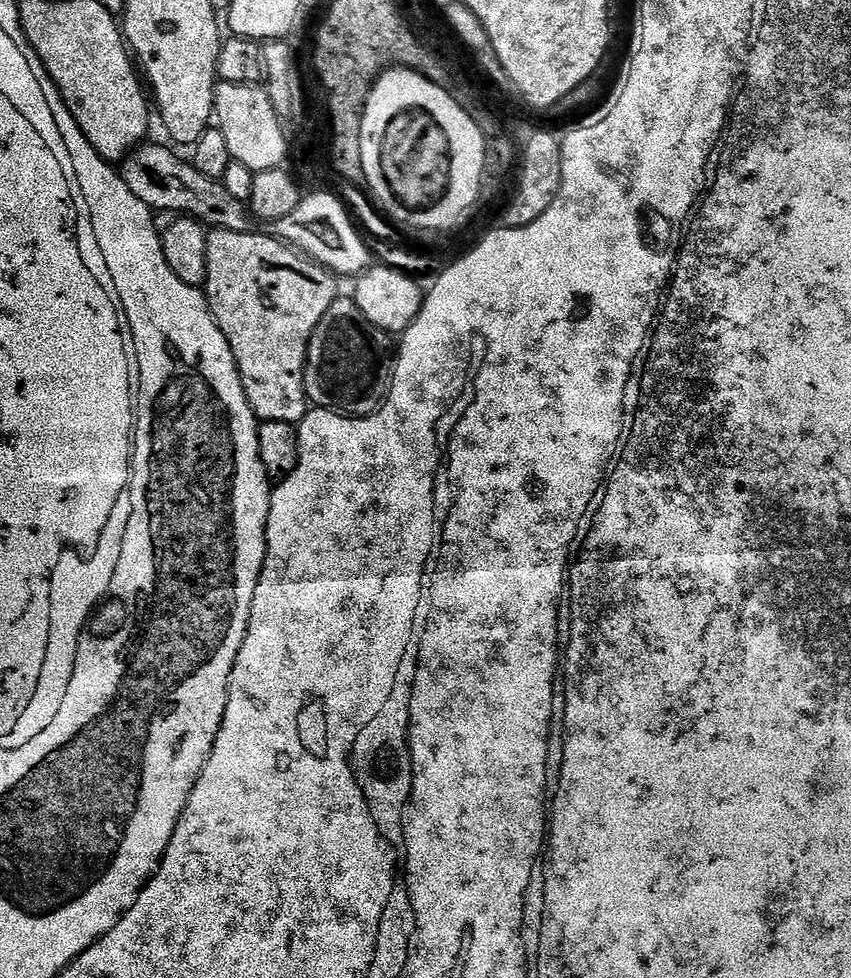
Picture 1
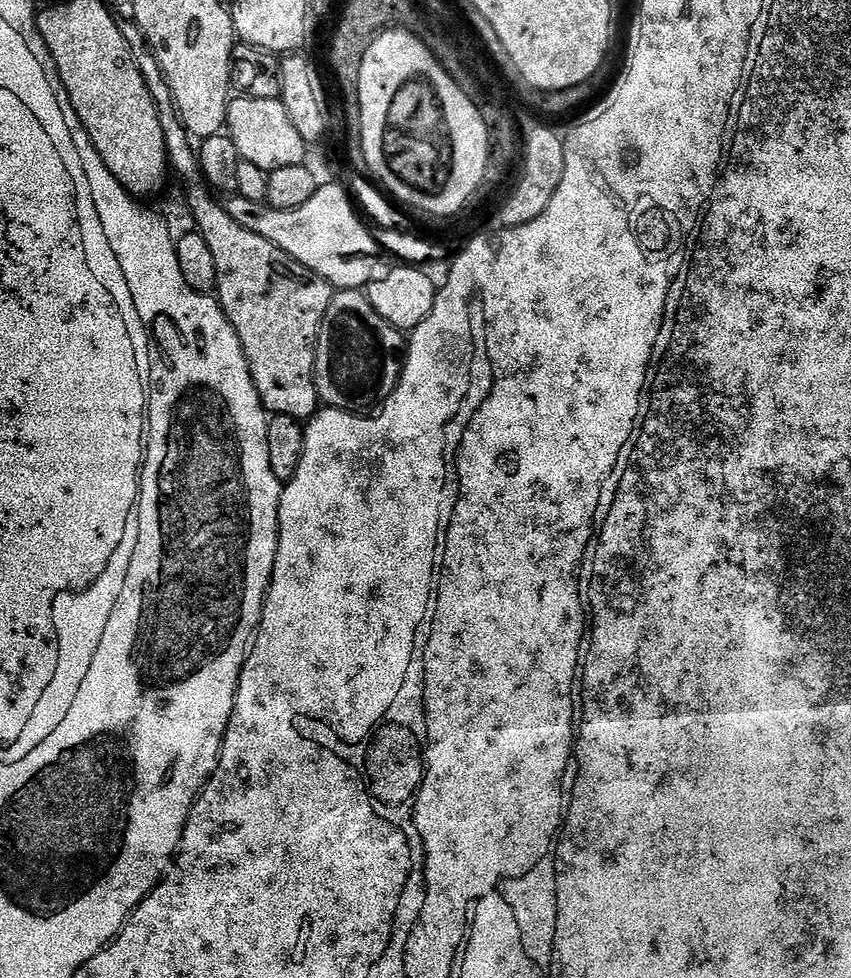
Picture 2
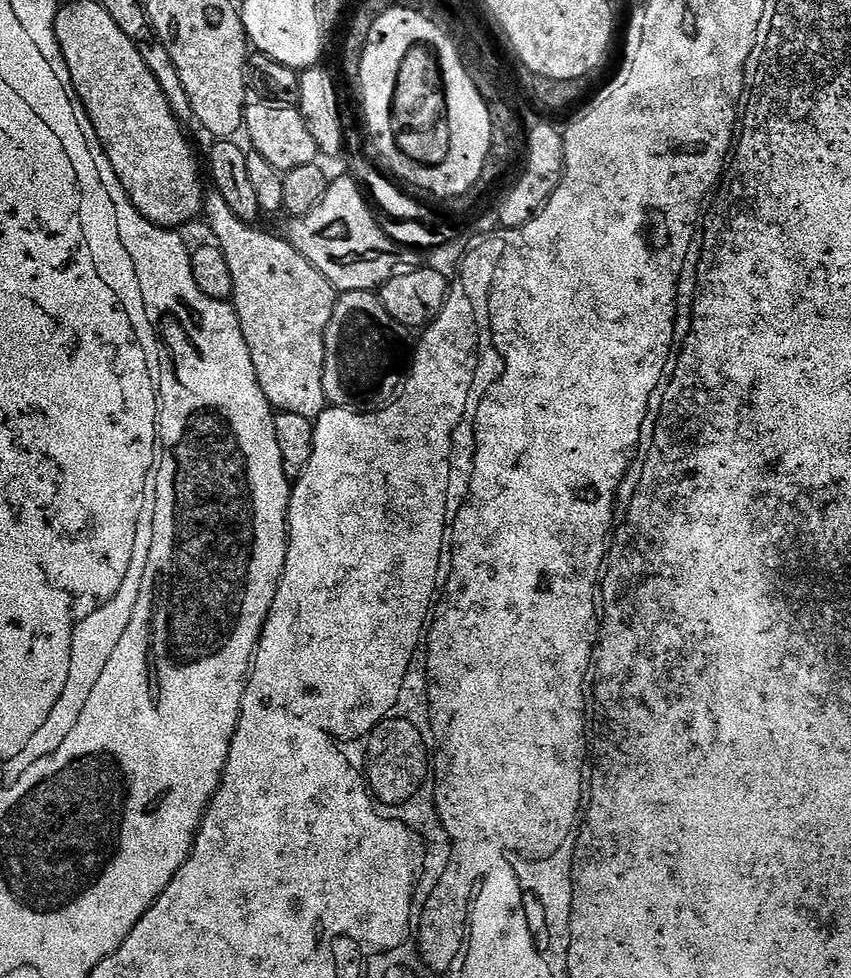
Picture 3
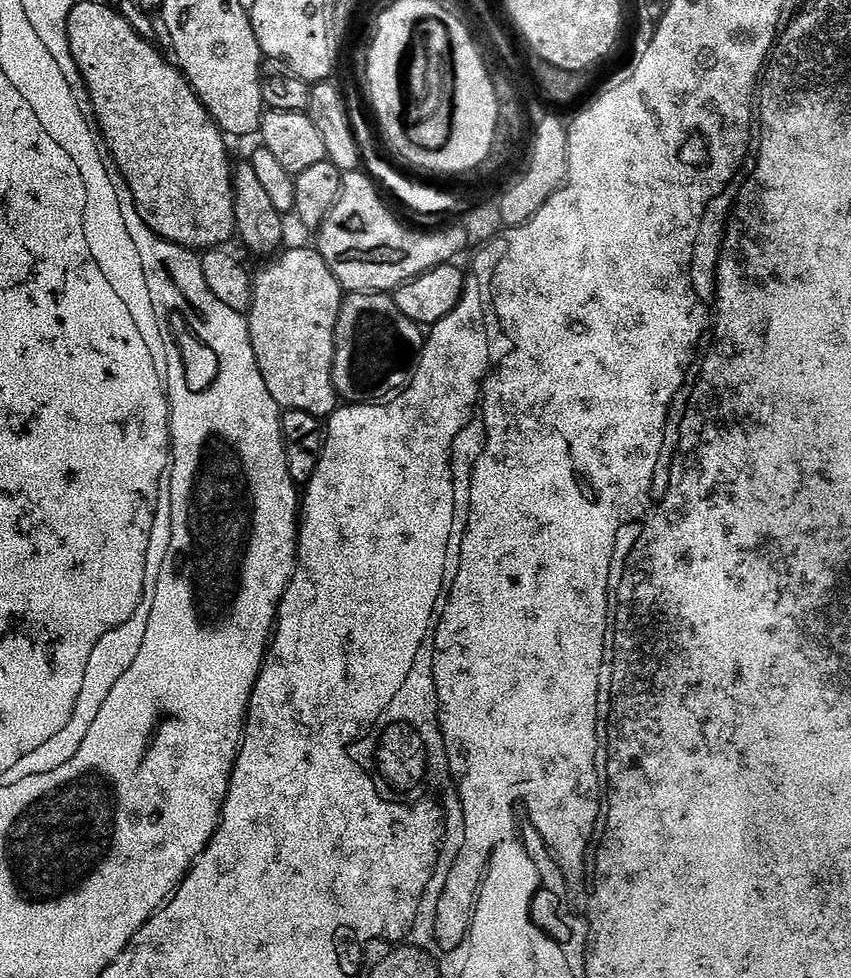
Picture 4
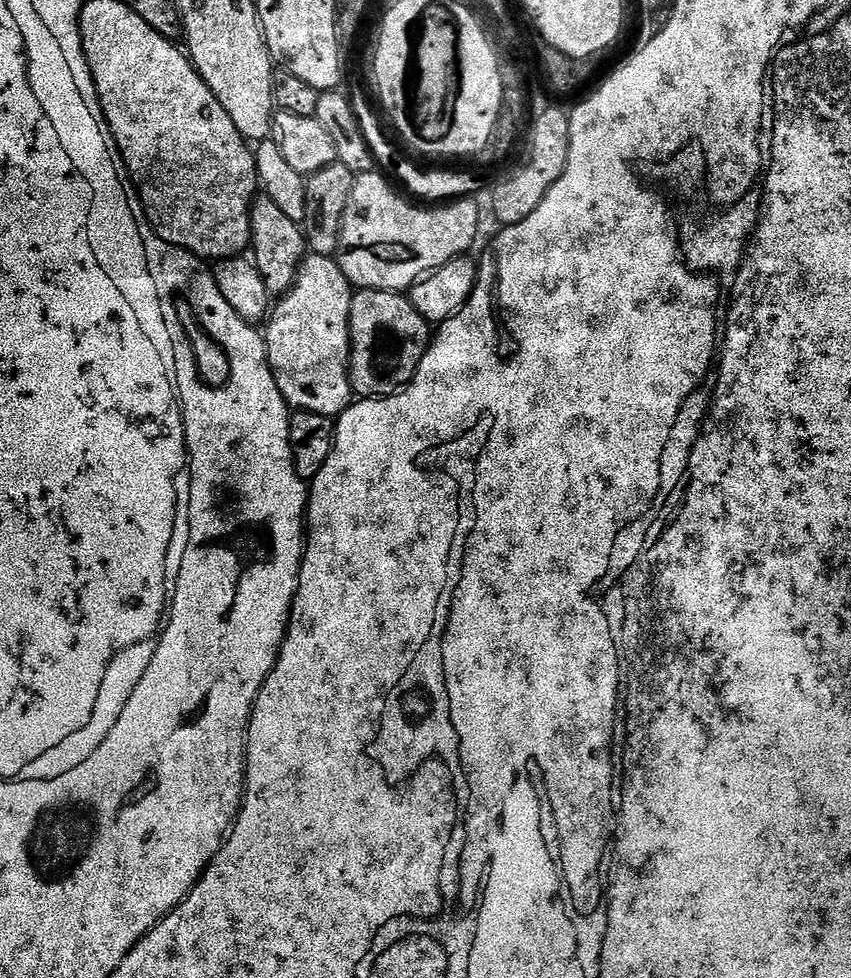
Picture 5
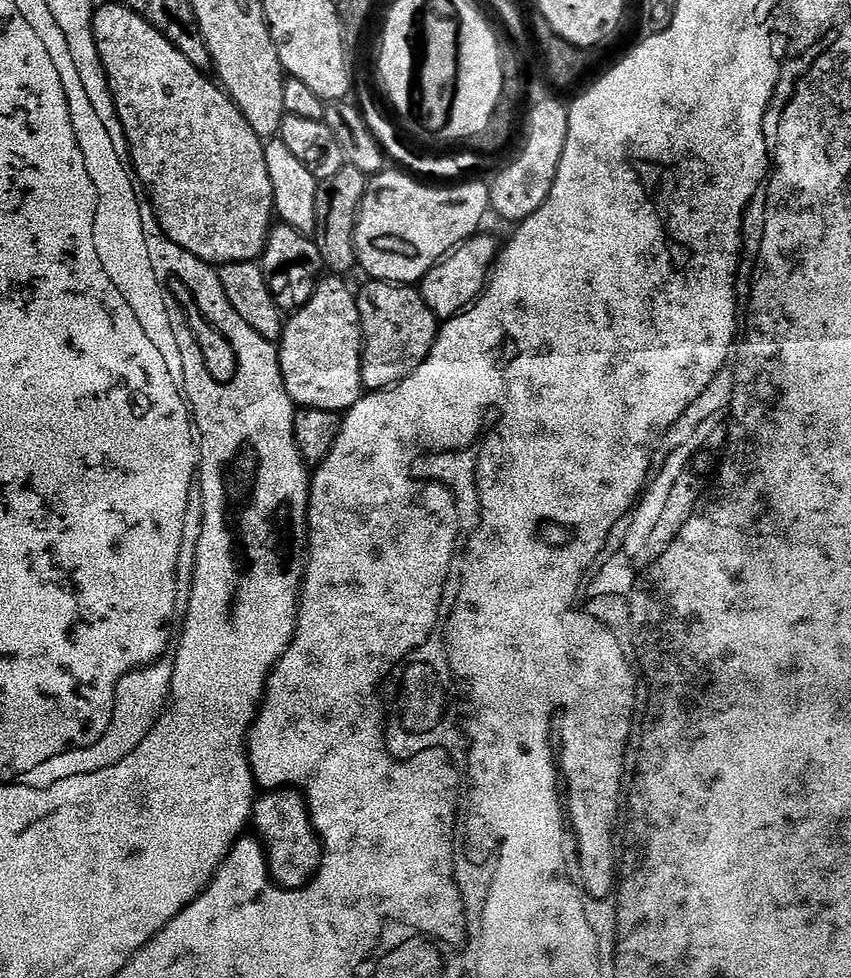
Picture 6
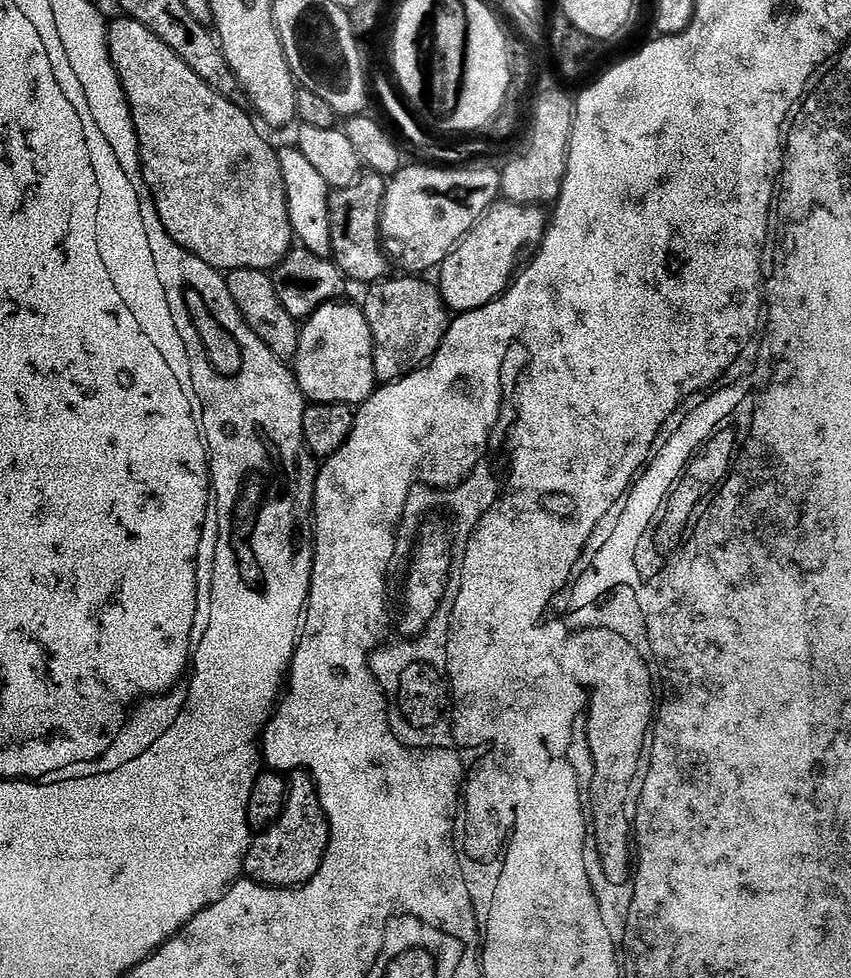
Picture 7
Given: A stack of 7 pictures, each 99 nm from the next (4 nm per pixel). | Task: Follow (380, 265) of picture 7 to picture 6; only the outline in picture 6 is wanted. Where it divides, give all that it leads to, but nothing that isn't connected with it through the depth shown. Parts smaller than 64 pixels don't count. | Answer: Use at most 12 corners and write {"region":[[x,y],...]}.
{"region":[[349,163],[319,181],[314,239],[329,273],[357,267],[369,177]]}

